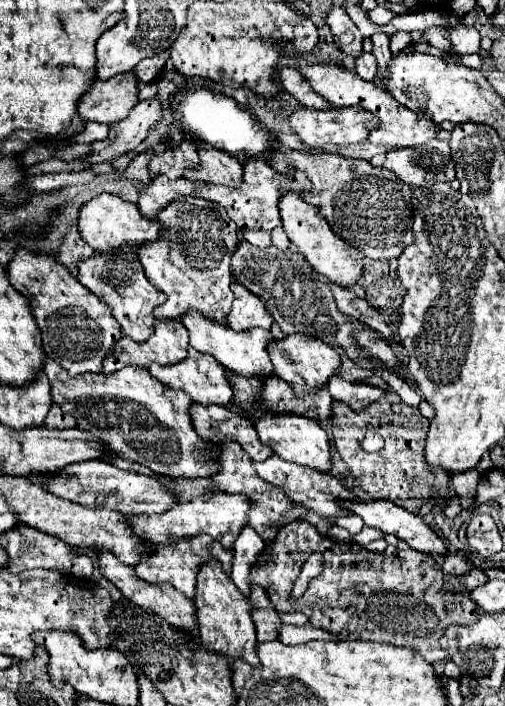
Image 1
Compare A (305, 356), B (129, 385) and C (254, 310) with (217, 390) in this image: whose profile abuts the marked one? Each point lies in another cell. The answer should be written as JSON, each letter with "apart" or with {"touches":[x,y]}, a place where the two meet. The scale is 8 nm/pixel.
{"A":"apart","B":{"touches":[170,387]},"C":"apart"}

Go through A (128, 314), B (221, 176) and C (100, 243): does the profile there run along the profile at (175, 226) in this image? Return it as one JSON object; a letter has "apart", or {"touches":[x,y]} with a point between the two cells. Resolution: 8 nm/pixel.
{"A":{"touches":[151,283]},"B":"apart","C":{"touches":[157,239]}}

